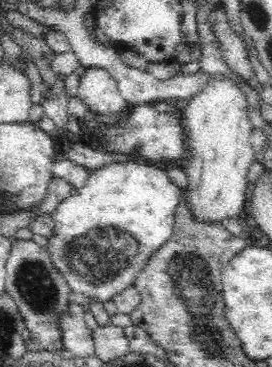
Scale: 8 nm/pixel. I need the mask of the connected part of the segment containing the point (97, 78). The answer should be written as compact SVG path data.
M97 67L85 69L85 72L79 76L80 86L77 96L90 107L92 114L116 116L122 108L128 106L110 73Z

